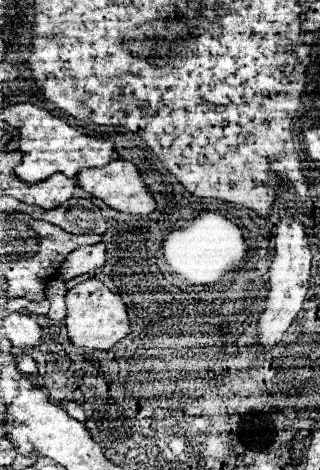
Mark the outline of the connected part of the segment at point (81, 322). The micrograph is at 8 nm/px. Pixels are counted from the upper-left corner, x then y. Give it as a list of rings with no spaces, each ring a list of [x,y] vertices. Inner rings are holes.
[[[88,279],[78,283],[66,293],[66,327],[68,327],[68,339],[76,347],[88,347],[88,349],[100,349],[106,351],[114,347],[120,339],[124,339],[130,333],[130,323],[126,315],[126,307],[120,299],[120,295],[112,293],[102,281]]]

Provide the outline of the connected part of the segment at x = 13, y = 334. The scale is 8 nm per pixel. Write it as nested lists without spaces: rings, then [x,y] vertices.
[[[8,313],[2,321],[4,333],[14,347],[22,347],[26,351],[40,347],[42,343],[42,327],[34,317],[26,313]]]

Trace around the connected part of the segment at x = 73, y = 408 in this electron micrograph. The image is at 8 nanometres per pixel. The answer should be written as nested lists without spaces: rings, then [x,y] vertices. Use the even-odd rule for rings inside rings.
[[[62,401],[62,407],[74,417],[74,419],[78,419],[78,421],[86,421],[86,411],[78,405],[78,403],[74,403],[74,401]]]

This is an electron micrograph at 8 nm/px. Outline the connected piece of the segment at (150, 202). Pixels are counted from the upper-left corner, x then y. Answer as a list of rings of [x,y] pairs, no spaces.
[[[116,159],[110,161],[104,167],[92,167],[92,169],[82,169],[78,175],[78,185],[92,197],[102,199],[110,209],[114,211],[122,211],[122,213],[132,213],[132,215],[148,215],[156,209],[154,197],[148,193],[138,169],[134,167],[134,163],[124,161],[124,159]]]

